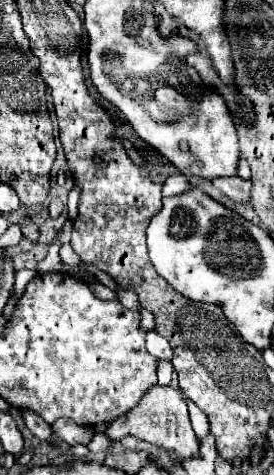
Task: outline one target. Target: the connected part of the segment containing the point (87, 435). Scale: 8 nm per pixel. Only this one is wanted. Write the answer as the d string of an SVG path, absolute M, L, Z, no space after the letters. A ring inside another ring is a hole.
M65 418L57 420L51 428L53 428L53 434L57 438L61 438L63 442L67 442L69 446L75 446L79 442L87 444L93 438L93 434L95 434L95 428L91 428L91 426L77 426L75 422L65 420Z

